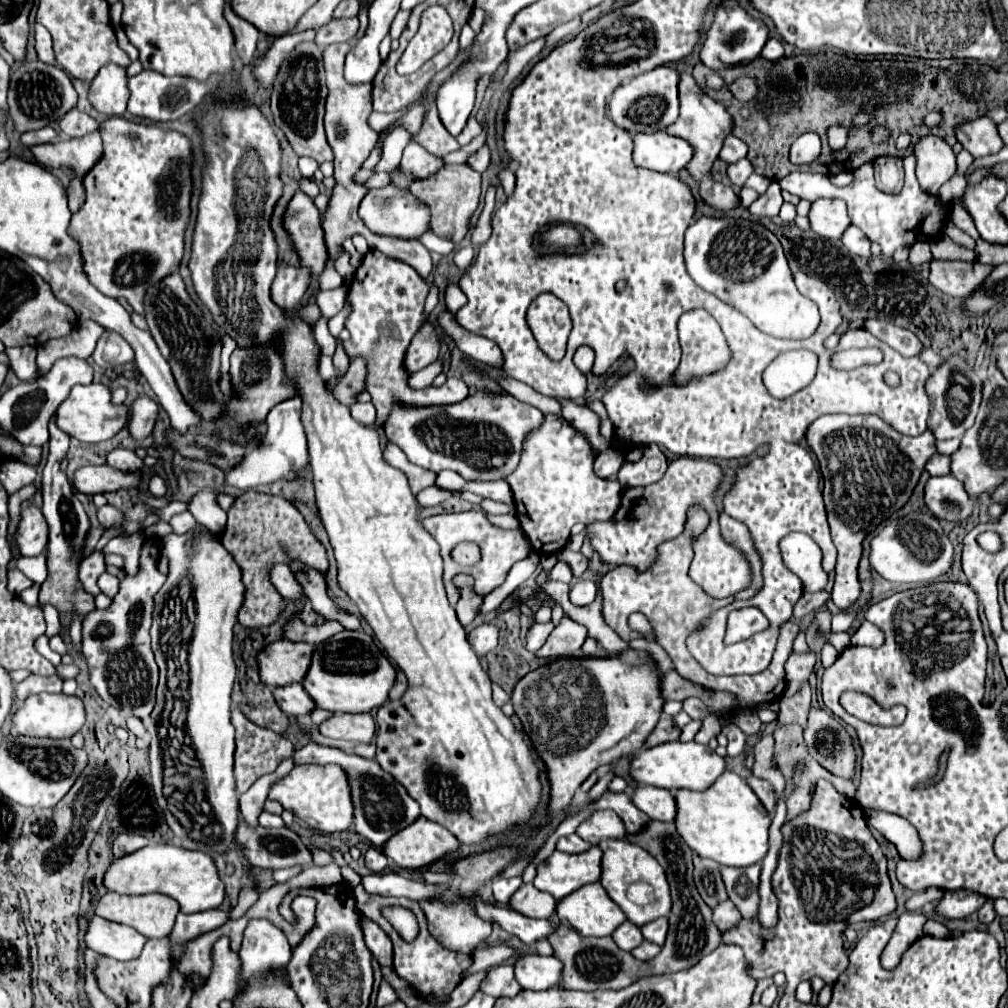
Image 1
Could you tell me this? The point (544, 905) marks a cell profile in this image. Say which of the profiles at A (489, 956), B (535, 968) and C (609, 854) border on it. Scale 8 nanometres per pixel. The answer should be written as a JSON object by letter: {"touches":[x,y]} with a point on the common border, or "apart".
{"A":"apart","B":"apart","C":"apart"}

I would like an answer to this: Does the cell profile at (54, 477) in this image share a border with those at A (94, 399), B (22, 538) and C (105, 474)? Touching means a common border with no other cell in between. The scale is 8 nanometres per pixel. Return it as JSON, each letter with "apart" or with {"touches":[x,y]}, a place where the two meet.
{"A":{"touches":[61,429]},"B":{"touches":[47,528]},"C":{"touches":[71,485]}}

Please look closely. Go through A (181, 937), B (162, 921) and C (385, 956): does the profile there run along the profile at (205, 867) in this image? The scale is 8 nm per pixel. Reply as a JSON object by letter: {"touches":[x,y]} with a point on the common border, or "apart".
{"A":{"touches":[199,911]},"B":{"touches":[147,893]},"C":"apart"}

